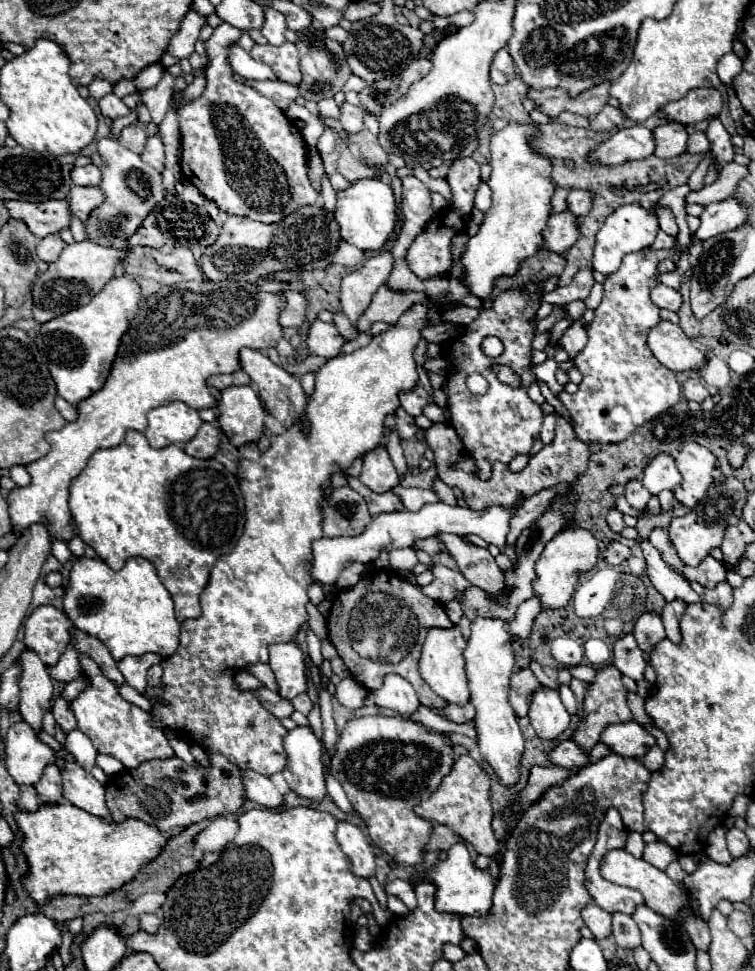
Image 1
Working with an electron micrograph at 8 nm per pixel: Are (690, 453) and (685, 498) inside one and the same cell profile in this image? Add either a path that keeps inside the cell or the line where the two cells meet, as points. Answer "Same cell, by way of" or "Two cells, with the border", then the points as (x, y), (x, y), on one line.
Same cell, by way of (695, 476)

